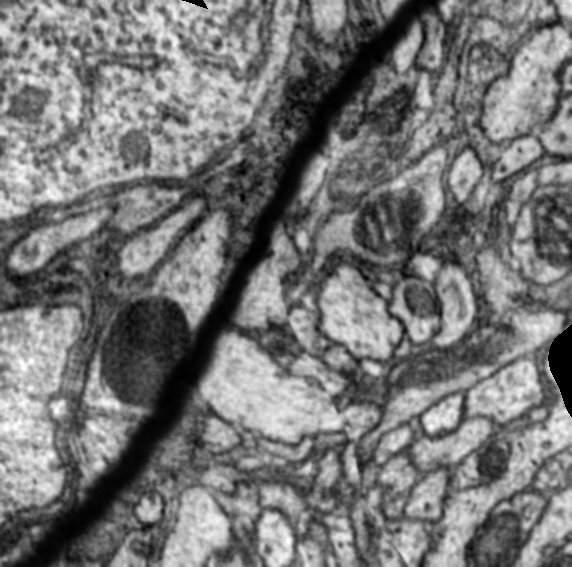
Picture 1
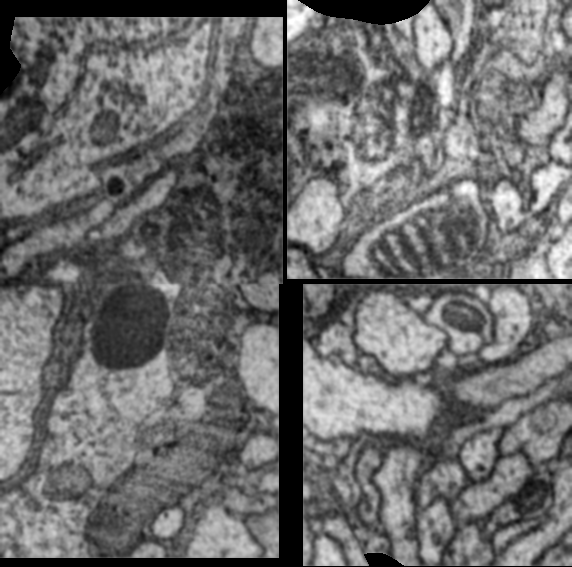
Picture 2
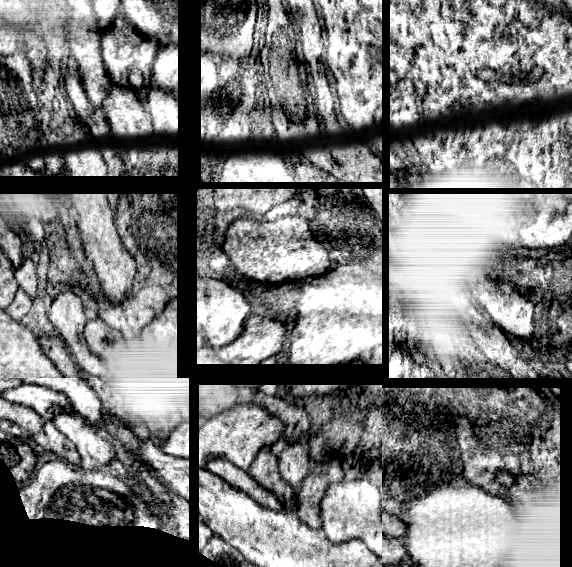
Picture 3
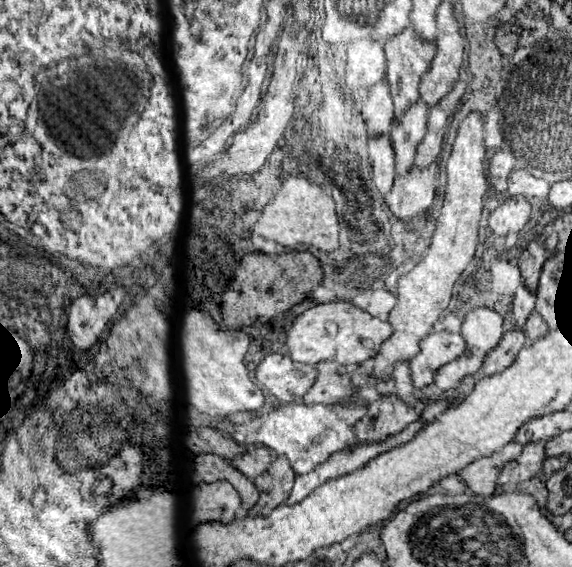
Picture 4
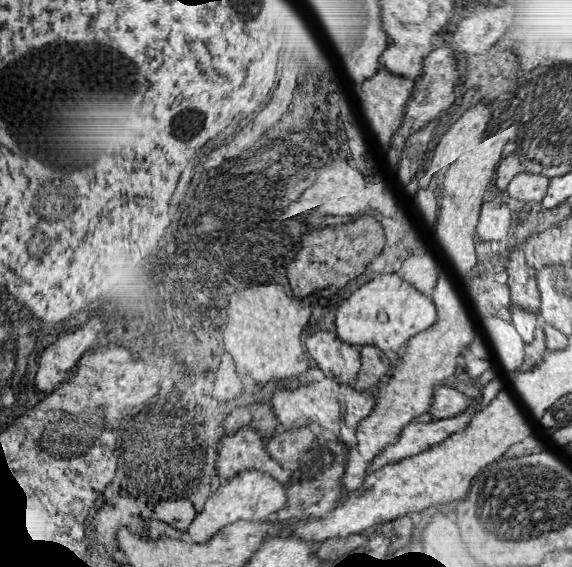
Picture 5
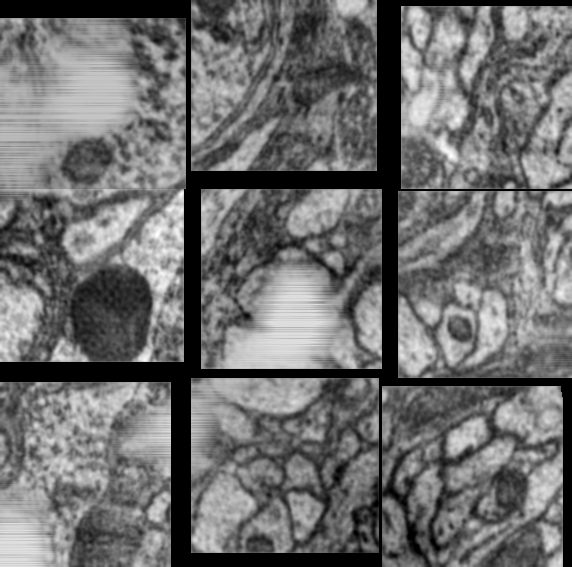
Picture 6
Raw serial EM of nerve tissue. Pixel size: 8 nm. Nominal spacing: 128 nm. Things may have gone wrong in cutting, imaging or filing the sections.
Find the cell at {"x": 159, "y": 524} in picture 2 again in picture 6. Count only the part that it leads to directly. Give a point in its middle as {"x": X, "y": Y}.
{"x": 160, "y": 506}

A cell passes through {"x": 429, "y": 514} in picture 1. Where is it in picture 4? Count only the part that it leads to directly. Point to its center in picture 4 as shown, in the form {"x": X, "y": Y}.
{"x": 530, "y": 463}

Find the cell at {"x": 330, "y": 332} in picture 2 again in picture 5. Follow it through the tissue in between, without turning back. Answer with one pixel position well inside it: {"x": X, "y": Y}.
{"x": 339, "y": 363}

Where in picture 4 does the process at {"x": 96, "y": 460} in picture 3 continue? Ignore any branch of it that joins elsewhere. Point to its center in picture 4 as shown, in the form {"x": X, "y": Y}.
{"x": 481, "y": 477}

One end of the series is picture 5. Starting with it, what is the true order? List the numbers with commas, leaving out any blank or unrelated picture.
5, 4, 3, 6, 1, 2

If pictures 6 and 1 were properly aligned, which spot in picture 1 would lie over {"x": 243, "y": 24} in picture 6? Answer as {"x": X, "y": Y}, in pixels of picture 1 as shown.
{"x": 227, "y": 13}

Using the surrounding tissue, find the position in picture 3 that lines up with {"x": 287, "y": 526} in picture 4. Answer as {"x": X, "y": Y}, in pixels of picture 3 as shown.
{"x": 269, "y": 525}

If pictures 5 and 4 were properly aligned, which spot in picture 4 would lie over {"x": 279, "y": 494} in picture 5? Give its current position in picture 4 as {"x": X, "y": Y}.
{"x": 238, "y": 498}

